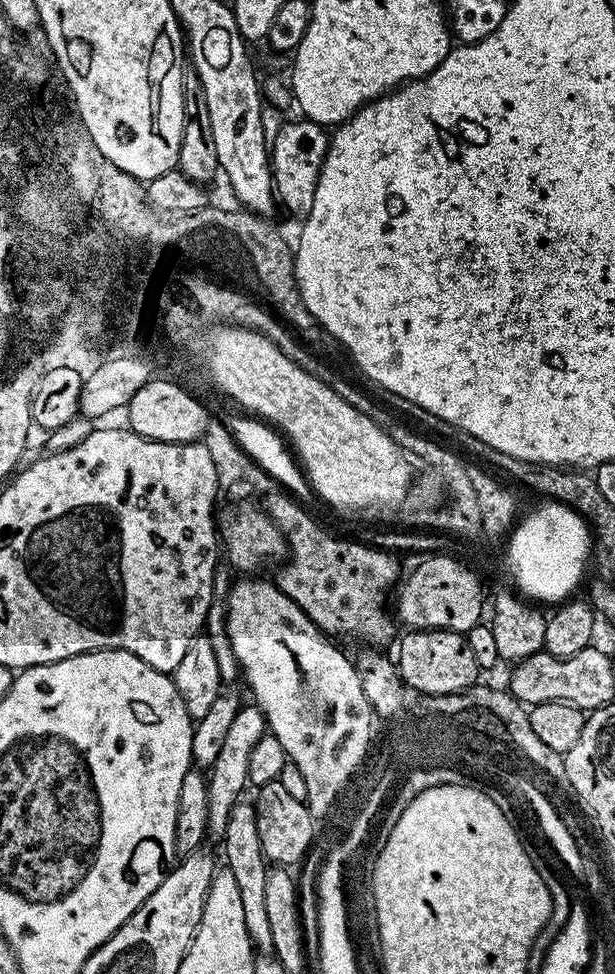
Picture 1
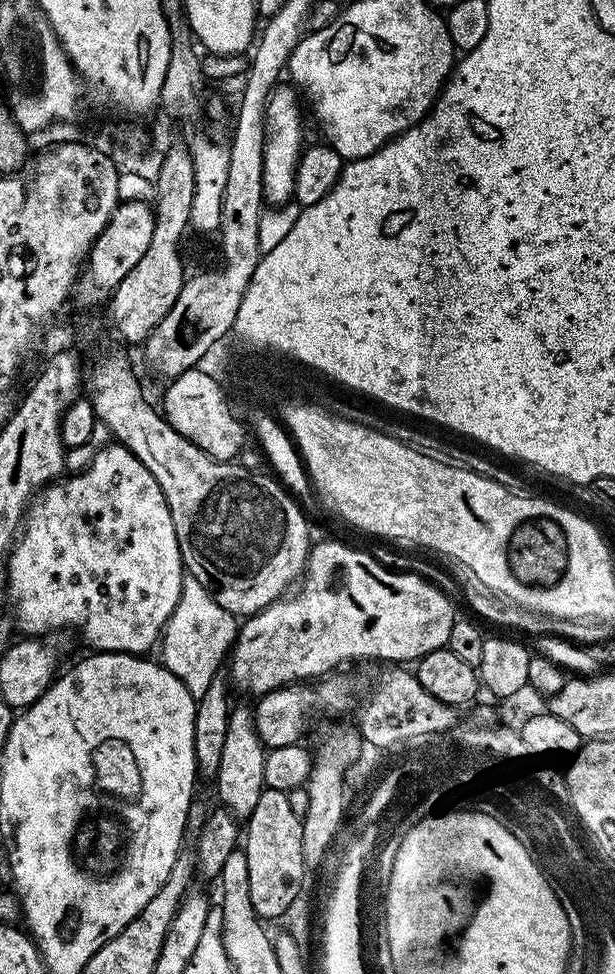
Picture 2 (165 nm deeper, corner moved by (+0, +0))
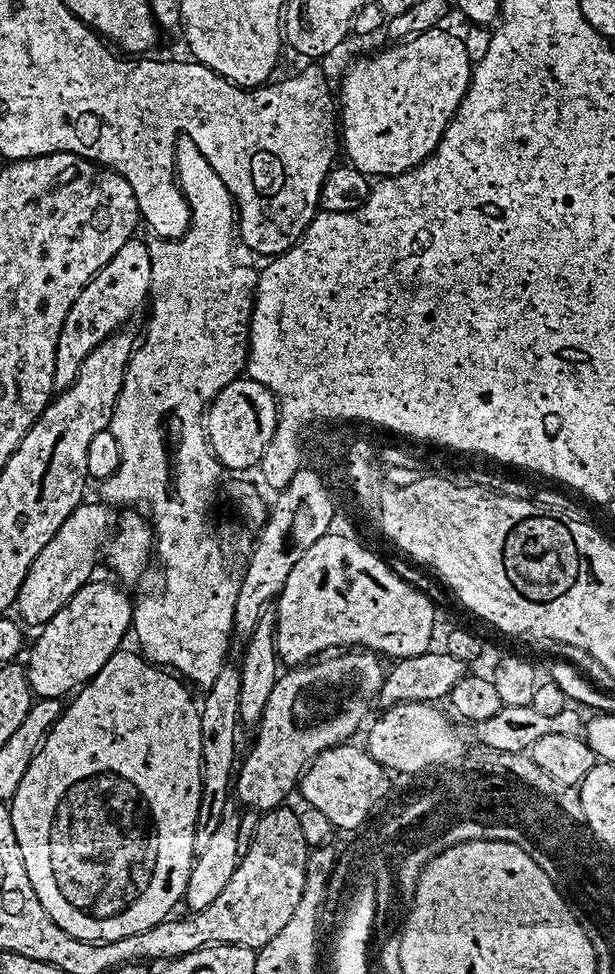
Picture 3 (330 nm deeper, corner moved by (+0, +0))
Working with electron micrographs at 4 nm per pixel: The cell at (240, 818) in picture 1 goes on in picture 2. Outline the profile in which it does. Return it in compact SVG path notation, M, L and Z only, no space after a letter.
M237 703L232 709L226 728L226 742L222 742L222 758L214 777L219 803L237 818L251 816L258 798L262 798L265 783L266 747L256 733L255 718L251 707Z

